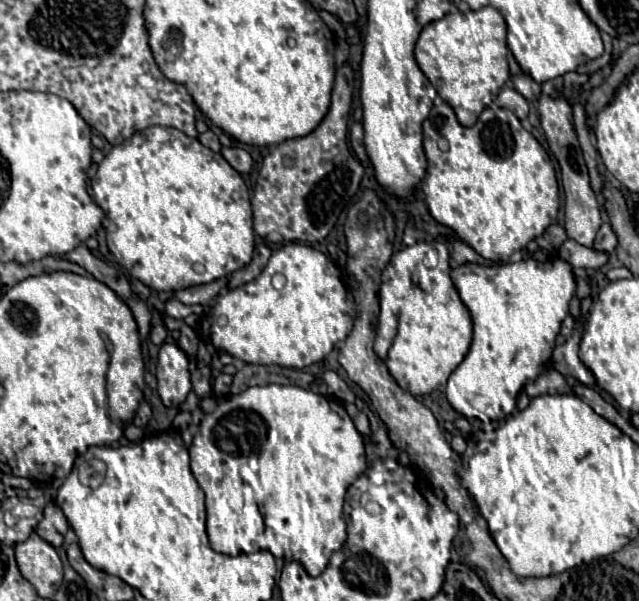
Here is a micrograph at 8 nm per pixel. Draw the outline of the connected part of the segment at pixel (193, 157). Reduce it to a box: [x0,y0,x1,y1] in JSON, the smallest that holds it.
[91,125,255,291]

